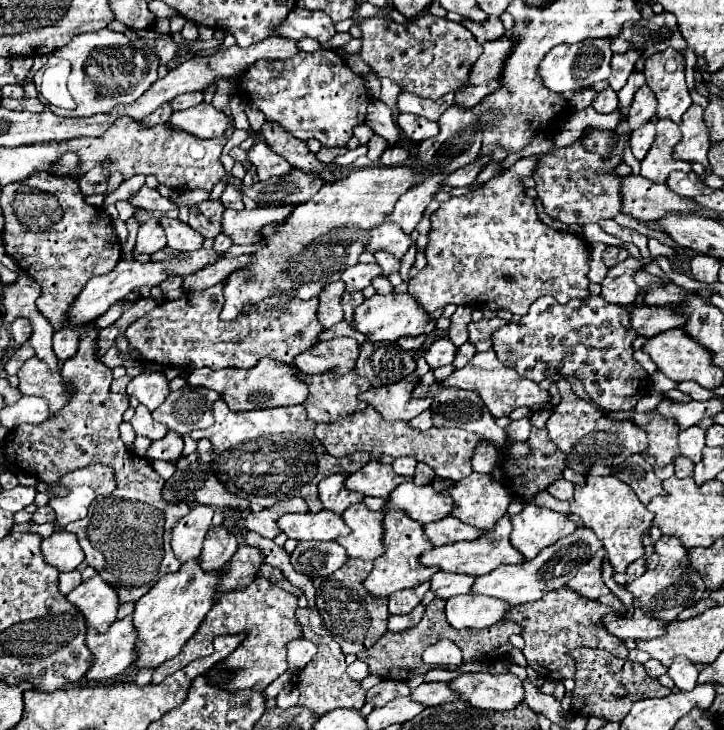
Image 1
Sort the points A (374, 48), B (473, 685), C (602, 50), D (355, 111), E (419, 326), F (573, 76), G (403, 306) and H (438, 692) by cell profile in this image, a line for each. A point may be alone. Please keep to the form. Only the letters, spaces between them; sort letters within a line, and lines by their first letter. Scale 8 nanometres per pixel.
A
B
C F
D
E G
H

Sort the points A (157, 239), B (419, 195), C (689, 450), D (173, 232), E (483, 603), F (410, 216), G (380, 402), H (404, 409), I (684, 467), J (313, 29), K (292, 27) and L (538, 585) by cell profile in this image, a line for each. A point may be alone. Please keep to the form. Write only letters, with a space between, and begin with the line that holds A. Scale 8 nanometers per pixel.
A
B F
C
D
E
G H
I
J K
L

